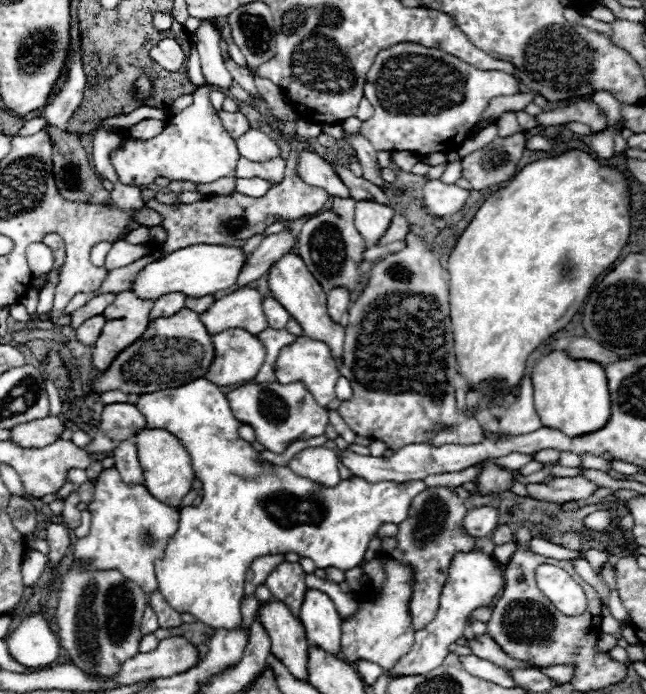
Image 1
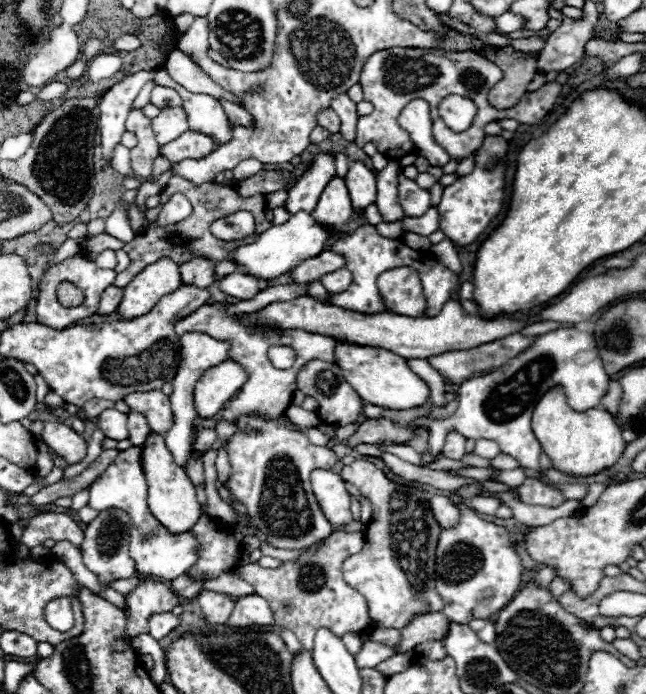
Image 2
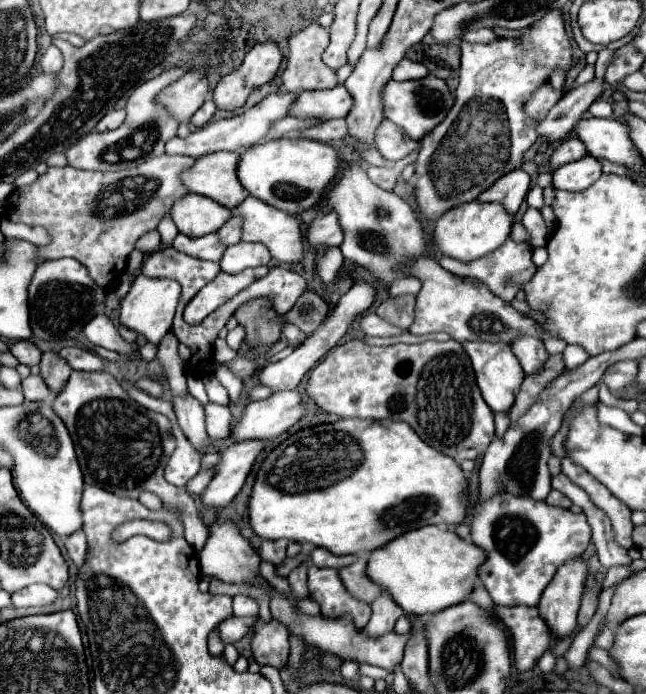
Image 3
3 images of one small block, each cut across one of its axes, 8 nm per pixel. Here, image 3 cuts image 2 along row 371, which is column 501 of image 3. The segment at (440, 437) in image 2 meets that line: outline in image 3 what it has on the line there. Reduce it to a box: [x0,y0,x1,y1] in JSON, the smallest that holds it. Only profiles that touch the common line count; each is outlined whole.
[472,494,592,606]

